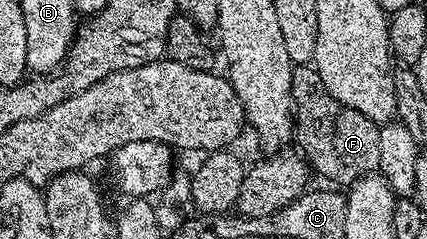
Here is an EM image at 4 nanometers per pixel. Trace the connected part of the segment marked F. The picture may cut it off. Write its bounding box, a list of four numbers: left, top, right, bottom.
[291,64,381,187]

